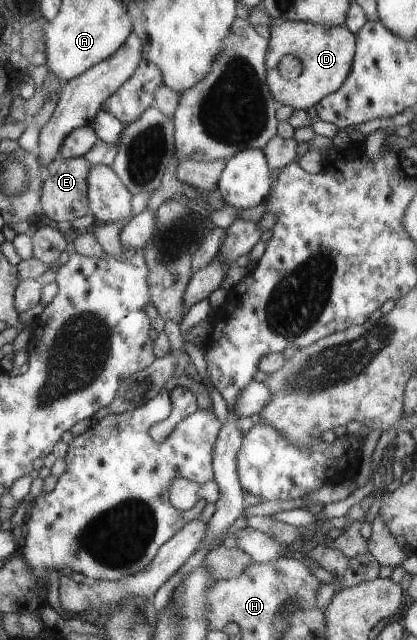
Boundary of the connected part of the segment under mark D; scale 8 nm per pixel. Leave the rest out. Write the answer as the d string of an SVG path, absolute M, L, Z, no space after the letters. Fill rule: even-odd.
M285 22L280 25L271 25L270 48L266 57L266 68L269 69L269 87L273 92L274 100L281 105L290 106L294 110L306 110L317 106L323 98L341 90L345 80L349 78L353 70L353 60L357 54L356 36L343 24L342 26L328 26L311 22ZM292 54L301 60L303 64L302 74L297 78L286 81L278 71L278 65L282 57Z

